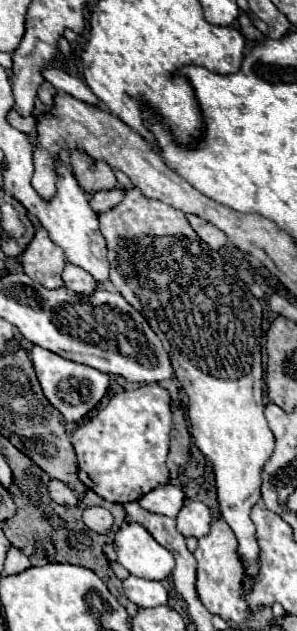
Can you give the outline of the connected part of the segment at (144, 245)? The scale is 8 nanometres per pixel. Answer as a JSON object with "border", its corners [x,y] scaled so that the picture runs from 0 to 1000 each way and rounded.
{"border":[[[418,298],[411,304],[418,317],[377,330],[377,336],[337,339],[337,368],[357,377],[364,393],[370,447],[458,491],[471,491],[512,523],[539,532],[593,599],[633,624],[646,694],[680,719],[721,735],[741,815],[801,856],[801,878],[822,894],[815,929],[822,941],[835,941],[875,906],[875,865],[842,811],[882,792],[882,742],[923,716],[923,691],[889,662],[882,628],[882,485],[795,437],[795,428],[761,425],[754,409],[660,374],[620,336],[539,317],[492,317],[465,298]]]}

